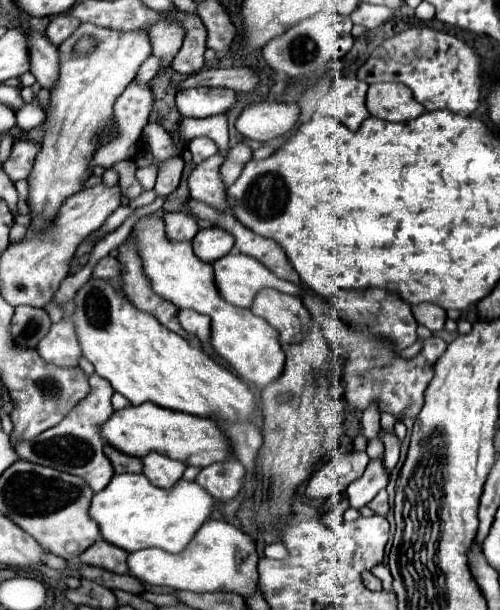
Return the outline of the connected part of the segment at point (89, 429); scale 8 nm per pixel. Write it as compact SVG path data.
M96 373L90 375L88 379L90 383L90 395L86 399L82 399L82 403L78 403L70 415L66 415L66 419L62 419L62 423L58 423L52 429L46 429L44 433L40 433L36 439L32 441L16 441L16 453L20 459L38 463L38 465L46 465L70 475L78 475L82 479L86 479L86 483L90 485L90 489L94 493L102 491L108 481L112 479L114 471L110 467L110 461L104 455L104 443L98 437L100 431L100 423L104 423L110 415L112 415L112 387L110 383L106 383L102 377L98 377Z

